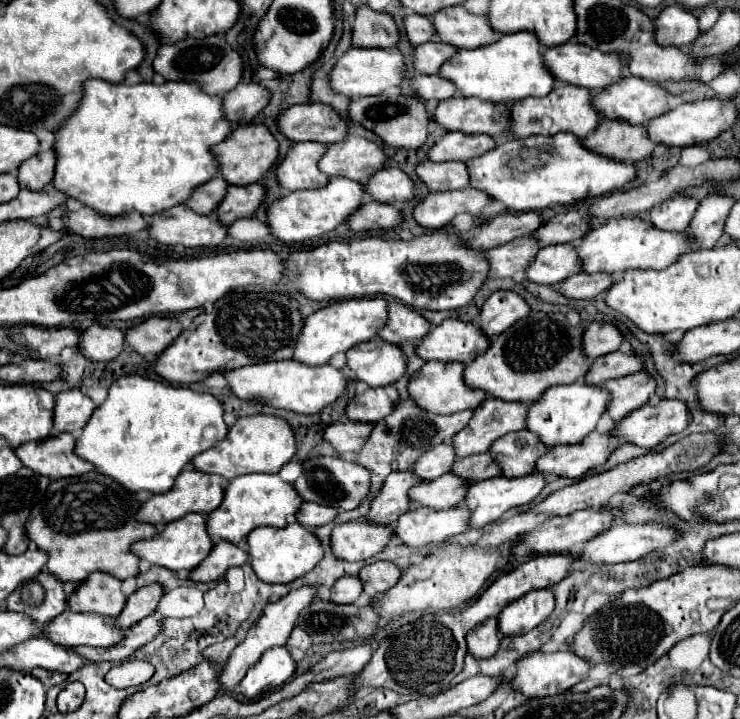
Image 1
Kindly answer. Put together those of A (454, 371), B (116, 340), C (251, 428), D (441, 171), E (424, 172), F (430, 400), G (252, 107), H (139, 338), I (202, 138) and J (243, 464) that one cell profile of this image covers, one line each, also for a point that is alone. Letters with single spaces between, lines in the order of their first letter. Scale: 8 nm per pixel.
A F
B
C J
D E
G
H
I

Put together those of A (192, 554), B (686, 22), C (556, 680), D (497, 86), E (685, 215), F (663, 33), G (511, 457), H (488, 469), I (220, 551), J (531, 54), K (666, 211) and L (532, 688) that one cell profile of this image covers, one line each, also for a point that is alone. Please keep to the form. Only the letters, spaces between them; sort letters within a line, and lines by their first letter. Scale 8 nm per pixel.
A
B F
C L
D J
E K
G
H
I

